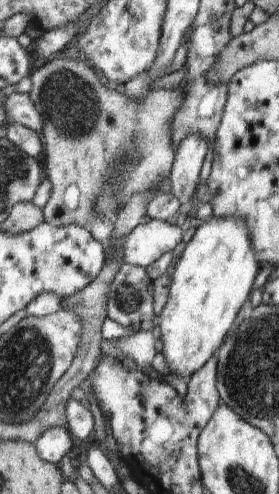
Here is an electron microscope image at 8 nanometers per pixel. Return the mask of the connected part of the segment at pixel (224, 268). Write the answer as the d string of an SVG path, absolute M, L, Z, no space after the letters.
M212 217L197 228L188 242L182 256L176 259L171 277L169 296L159 315L162 333L162 354L166 358L170 374L176 374L188 381L222 347L224 338L234 324L240 309L249 296L256 296L252 286L262 265L255 260L246 224L241 219L220 219Z

